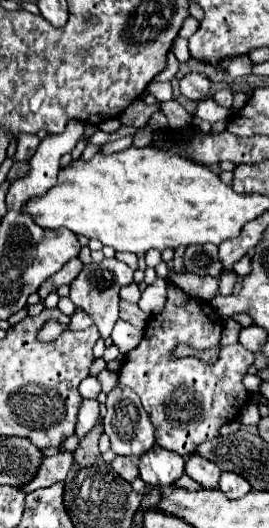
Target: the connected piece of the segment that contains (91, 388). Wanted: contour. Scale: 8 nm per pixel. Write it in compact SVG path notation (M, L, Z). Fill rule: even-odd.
M86 377L86 379L80 383L78 391L80 391L80 397L82 397L82 399L96 399L96 395L100 393L100 383L98 383L96 377Z

